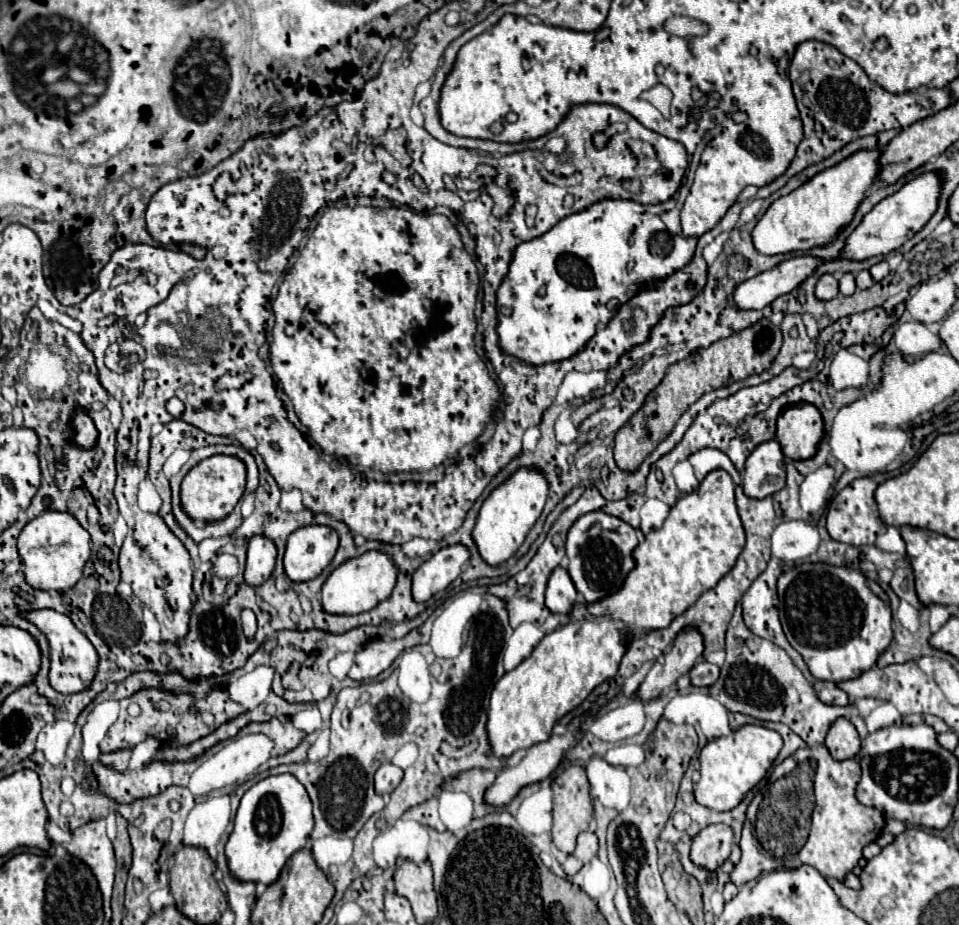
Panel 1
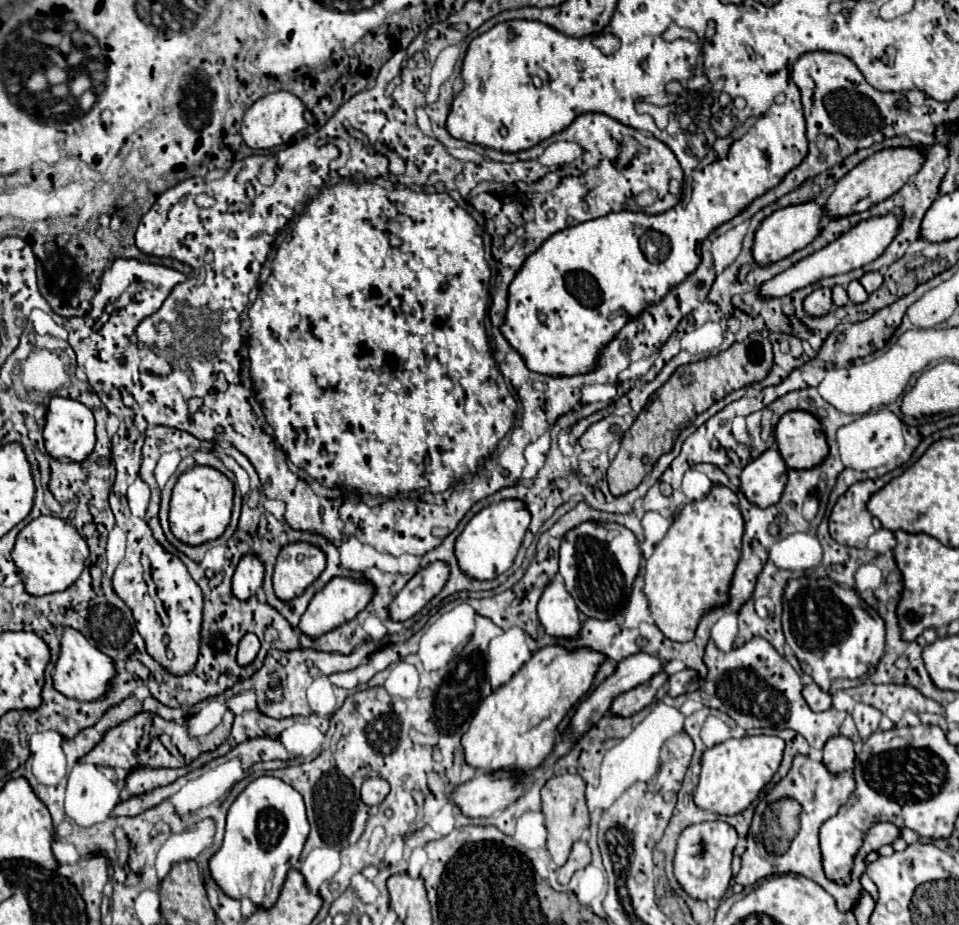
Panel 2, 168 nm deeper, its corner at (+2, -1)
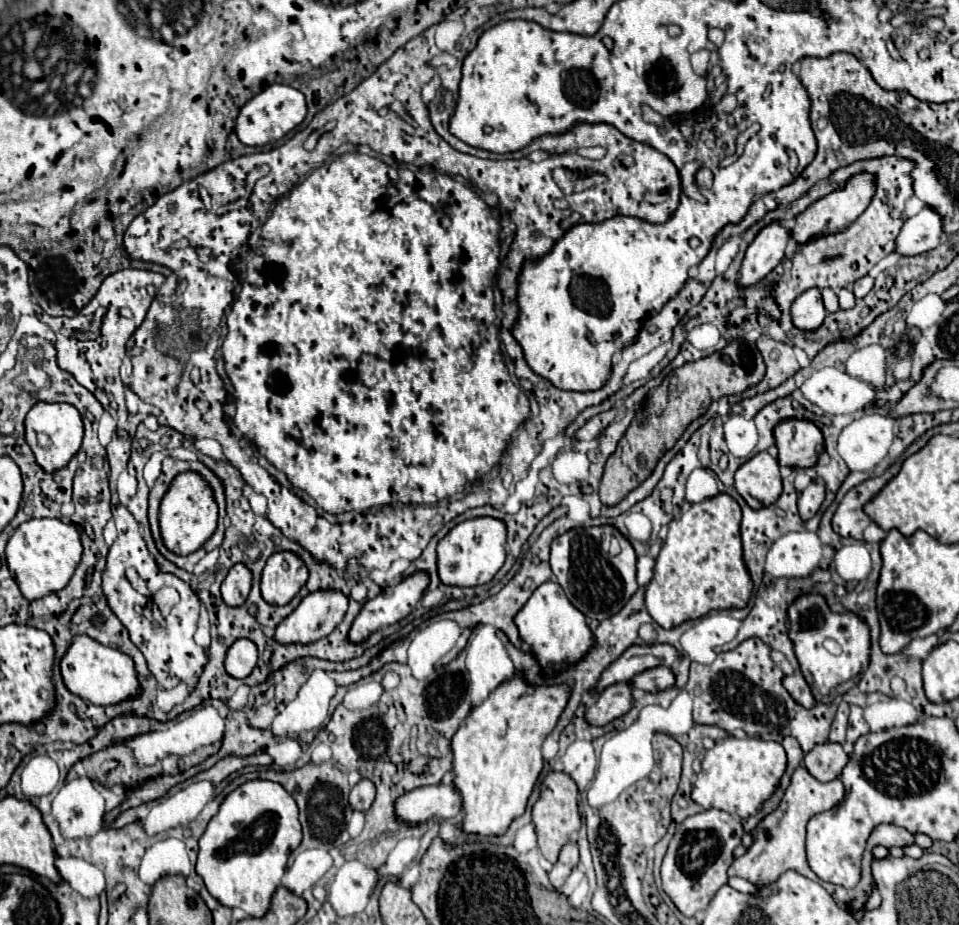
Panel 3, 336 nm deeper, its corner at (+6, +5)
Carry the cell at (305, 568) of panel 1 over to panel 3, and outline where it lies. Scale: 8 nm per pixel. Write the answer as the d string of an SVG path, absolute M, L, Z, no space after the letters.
M276 552L268 558L262 572L260 580L262 598L274 606L288 604L306 584L306 578L308 570L296 554Z

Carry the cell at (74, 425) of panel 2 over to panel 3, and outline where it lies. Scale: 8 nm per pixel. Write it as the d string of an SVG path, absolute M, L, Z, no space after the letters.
M38 402L26 414L24 428L26 428L24 440L32 448L36 464L44 472L56 472L56 470L64 468L72 460L72 456L80 450L82 436L84 436L80 412L74 406L70 406L70 404L46 404L46 402Z

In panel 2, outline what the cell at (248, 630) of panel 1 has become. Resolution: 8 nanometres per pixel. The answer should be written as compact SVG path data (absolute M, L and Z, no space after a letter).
M248 632L248 634L240 640L240 648L238 648L238 664L240 664L240 666L250 664L250 662L256 658L258 650L260 650L260 642L258 642L256 634Z

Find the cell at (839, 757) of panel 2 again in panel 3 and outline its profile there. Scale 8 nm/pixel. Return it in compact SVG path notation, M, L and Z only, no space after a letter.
M818 744L814 746L806 756L804 756L804 766L806 770L820 782L830 782L840 776L842 768L846 766L848 756L844 754L840 744Z

